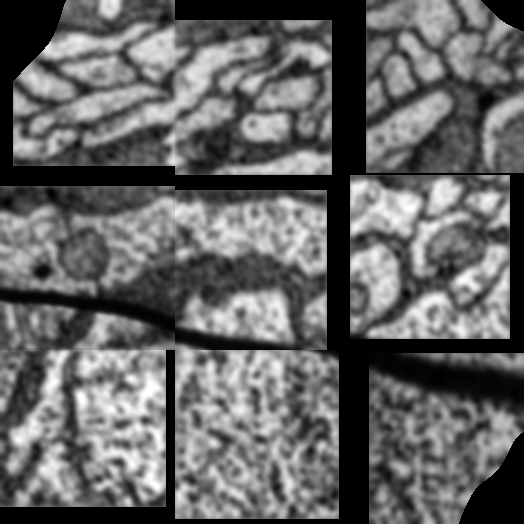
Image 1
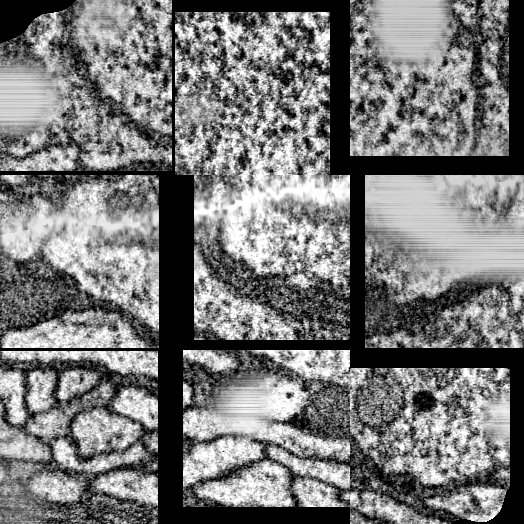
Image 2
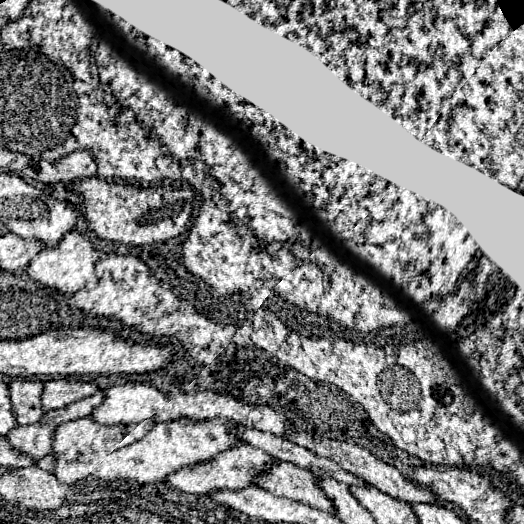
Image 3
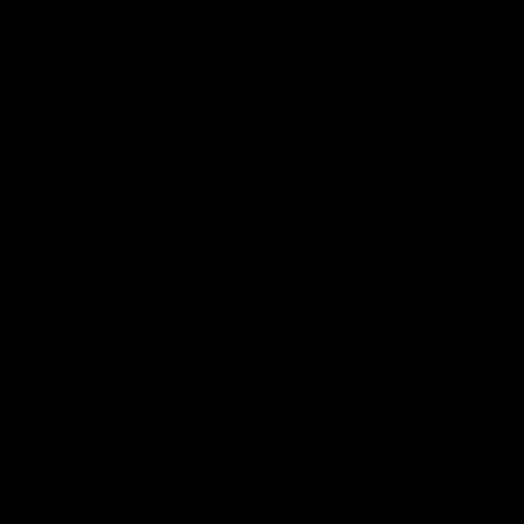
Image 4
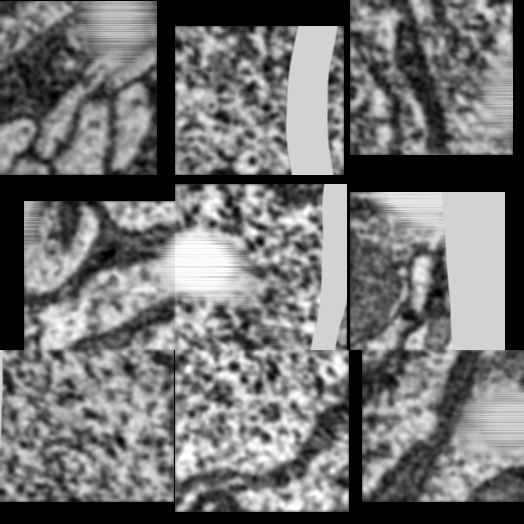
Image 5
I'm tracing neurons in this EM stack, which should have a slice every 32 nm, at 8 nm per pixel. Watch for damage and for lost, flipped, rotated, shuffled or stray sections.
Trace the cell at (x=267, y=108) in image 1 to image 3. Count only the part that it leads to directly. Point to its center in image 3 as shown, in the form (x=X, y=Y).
(x=86, y=449)

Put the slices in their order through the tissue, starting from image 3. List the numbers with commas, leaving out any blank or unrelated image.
3, 5, 2, 1

